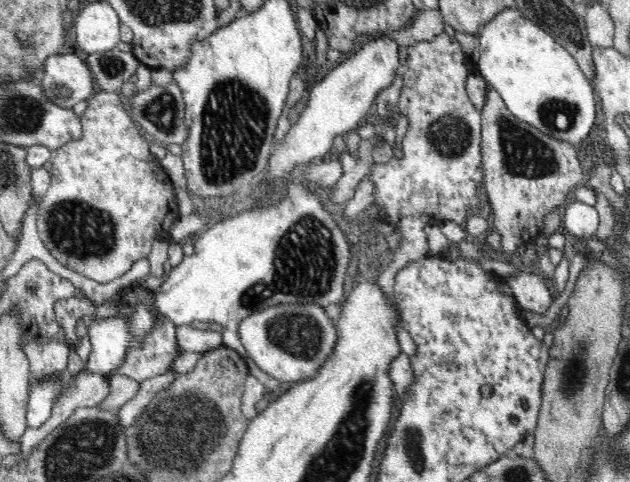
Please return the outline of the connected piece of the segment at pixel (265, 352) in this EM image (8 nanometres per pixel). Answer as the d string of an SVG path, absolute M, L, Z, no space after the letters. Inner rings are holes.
M285 304L253 312L253 316L241 322L239 336L245 352L259 364L259 368L287 384L313 380L337 348L337 326L323 306Z

